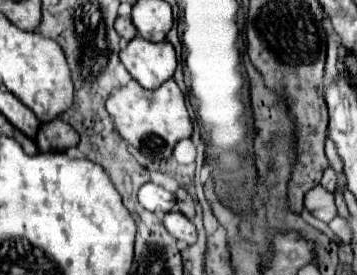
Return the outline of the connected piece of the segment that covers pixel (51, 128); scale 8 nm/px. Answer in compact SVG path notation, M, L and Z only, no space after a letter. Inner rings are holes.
M55 118L41 126L37 134L37 146L41 152L65 152L71 146L77 146L79 134L61 118Z

